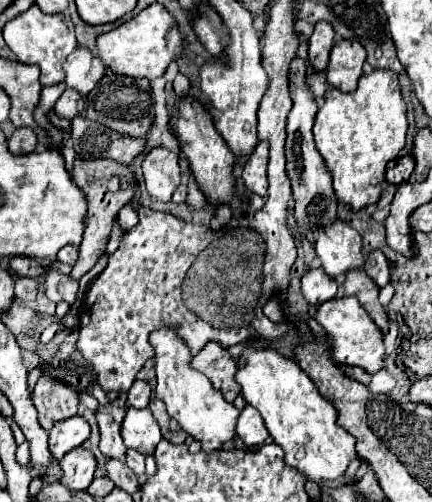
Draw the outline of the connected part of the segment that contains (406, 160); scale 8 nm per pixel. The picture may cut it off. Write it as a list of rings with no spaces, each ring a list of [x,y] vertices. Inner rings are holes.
[[[407,154],[407,156],[395,158],[393,162],[389,162],[385,176],[387,176],[389,184],[399,186],[401,182],[405,182],[411,176],[411,172],[413,172],[413,156]]]

